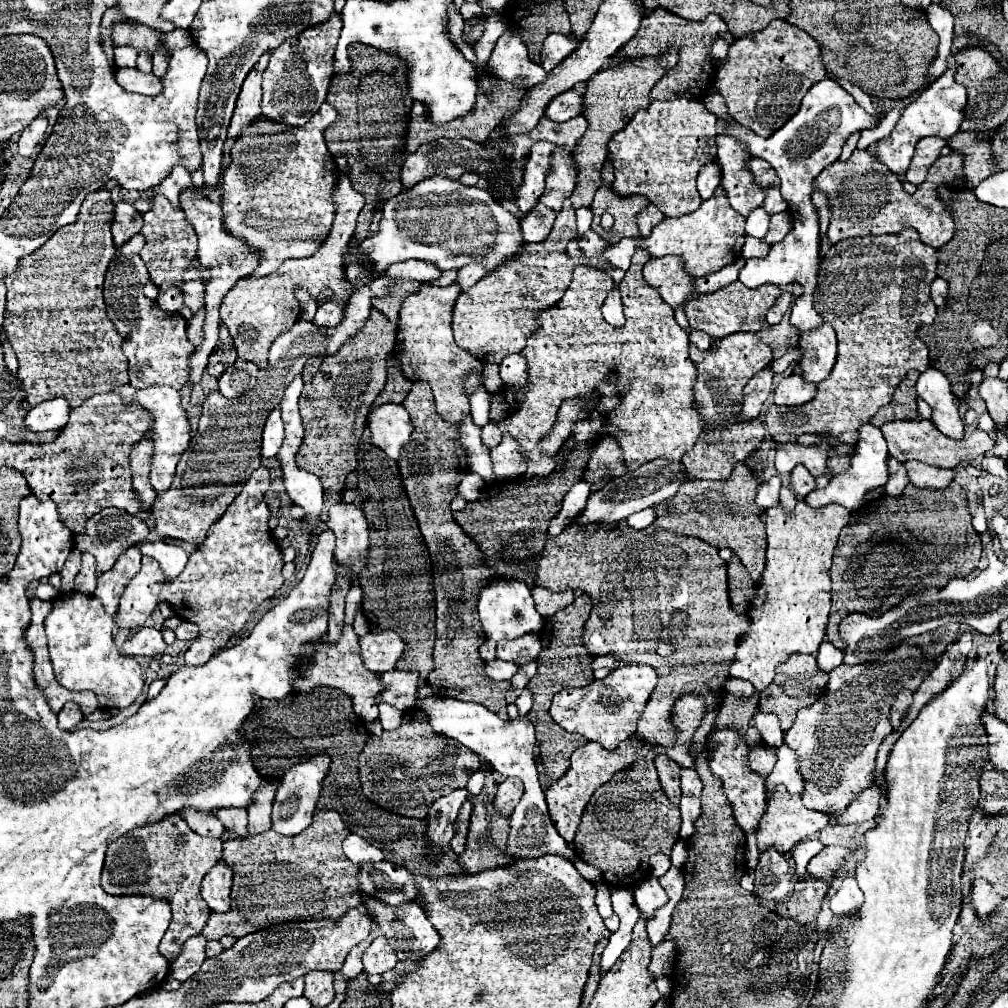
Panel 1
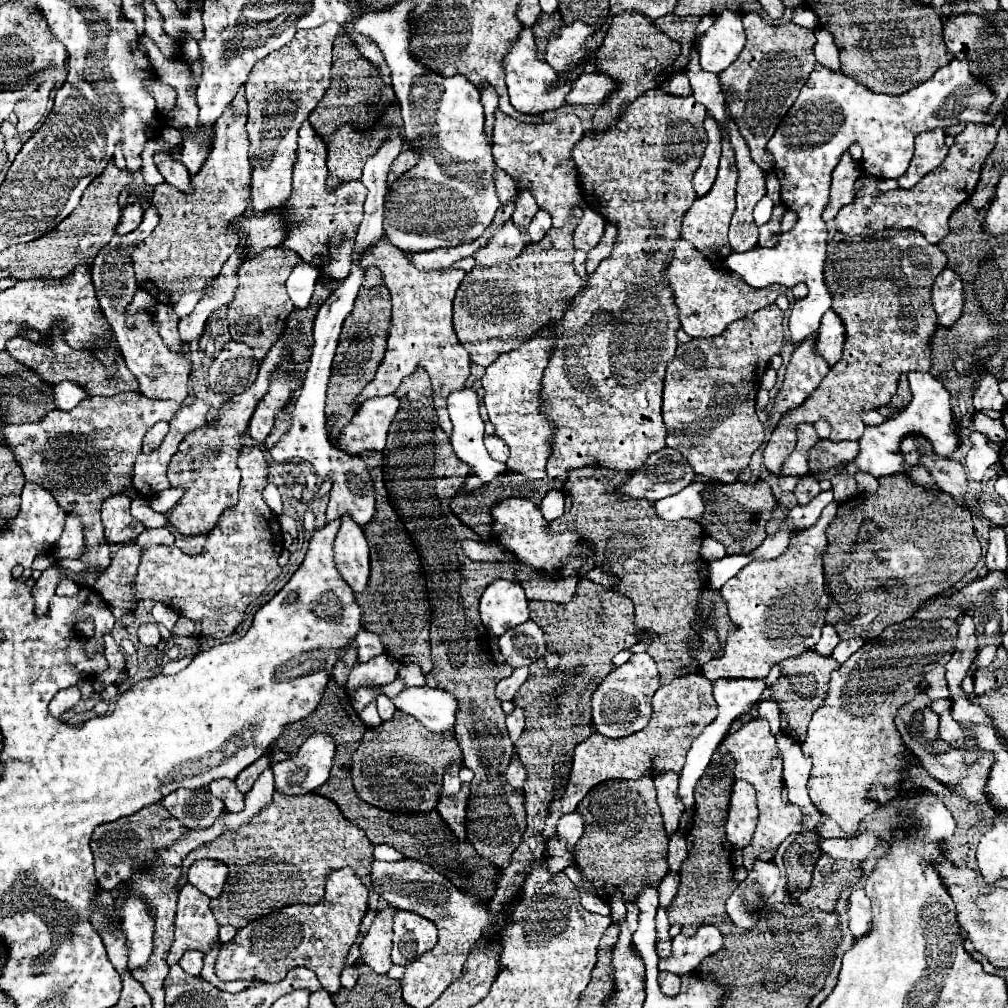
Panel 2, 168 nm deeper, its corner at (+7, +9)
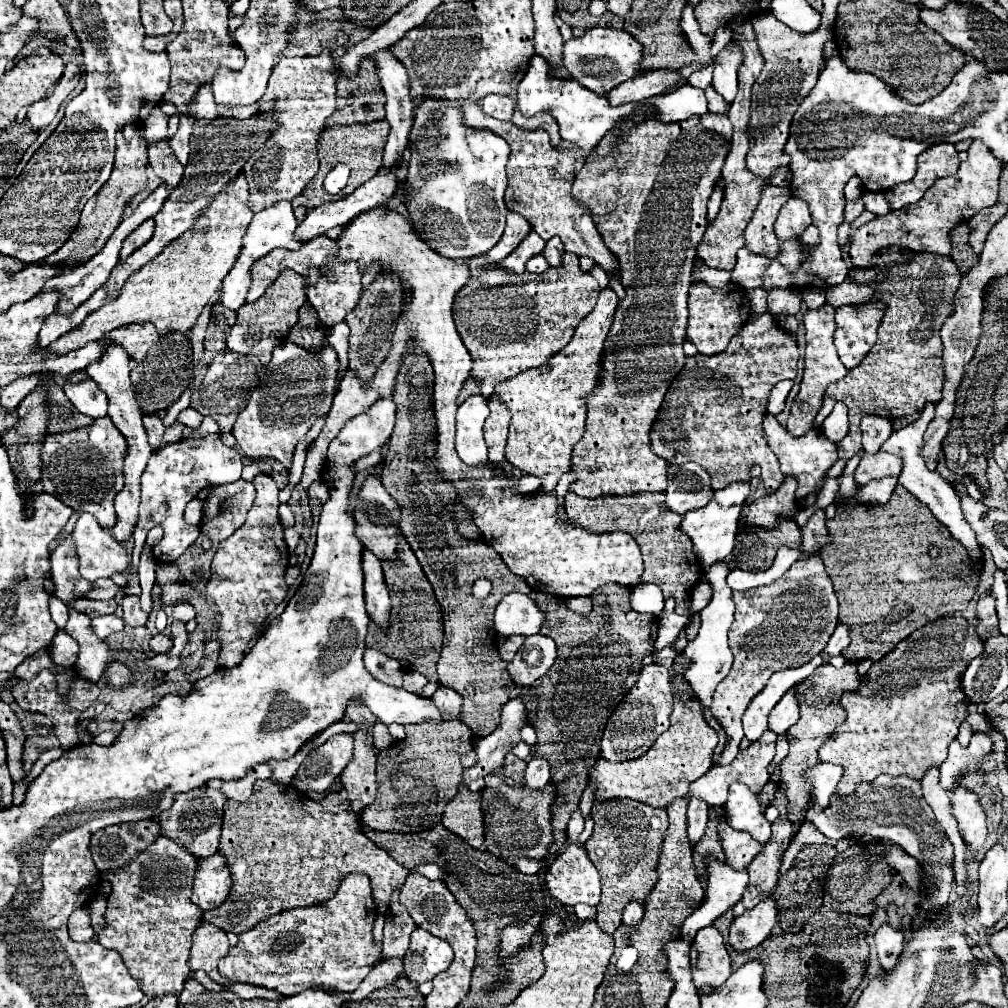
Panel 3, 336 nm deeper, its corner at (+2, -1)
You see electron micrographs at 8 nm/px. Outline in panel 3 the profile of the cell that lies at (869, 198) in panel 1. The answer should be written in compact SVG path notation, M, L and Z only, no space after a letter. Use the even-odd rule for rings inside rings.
M974 140L968 150L968 160L960 164L956 176L948 176L934 182L926 190L920 202L904 206L902 210L894 210L886 216L878 216L854 232L849 243L849 255L853 265L858 268L870 267L870 257L888 246L904 246L916 252L932 252L932 254L948 256L952 250L948 232L958 222L966 222L978 210L988 208L998 200L1000 172L1002 172L1002 162L992 156L986 144Z

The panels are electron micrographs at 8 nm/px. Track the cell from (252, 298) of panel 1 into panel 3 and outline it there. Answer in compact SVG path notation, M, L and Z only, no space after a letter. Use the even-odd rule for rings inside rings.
M284 270L278 276L278 280L268 288L270 290L266 290L264 296L260 296L256 302L244 304L238 310L236 324L232 326L232 332L226 338L226 348L228 350L238 352L238 354L254 354L254 356L260 358L260 362L264 366L270 362L274 346L284 342L284 338L288 336L290 328L298 322L298 310L306 302L302 276L298 276L292 270Z

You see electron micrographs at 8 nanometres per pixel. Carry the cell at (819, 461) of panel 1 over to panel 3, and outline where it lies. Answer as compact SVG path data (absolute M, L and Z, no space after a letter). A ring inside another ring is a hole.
M864 454L860 466L854 472L854 478L858 484L866 484L874 478L884 478L885 476L898 476L902 472L902 458L896 454Z

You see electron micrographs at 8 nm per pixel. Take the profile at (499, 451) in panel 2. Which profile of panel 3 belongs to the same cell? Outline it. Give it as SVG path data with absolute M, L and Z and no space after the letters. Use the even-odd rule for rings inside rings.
M492 394L488 398L488 408L490 408L490 416L486 418L486 424L484 424L484 440L488 446L488 460L494 466L500 466L506 462L504 446L506 446L506 436L508 436L510 412L506 410L504 402L500 402L498 394Z

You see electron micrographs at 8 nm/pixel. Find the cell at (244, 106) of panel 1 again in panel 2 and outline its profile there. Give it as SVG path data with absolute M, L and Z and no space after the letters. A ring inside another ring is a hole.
M245 90L237 92L233 102L227 106L227 110L221 114L221 118L213 126L213 150L209 150L209 156L205 164L201 166L201 172L193 176L193 194L183 194L177 188L169 184L161 184L155 188L151 206L157 208L159 212L159 224L157 228L149 234L149 240L141 242L131 258L133 258L133 268L137 276L139 288L147 290L151 296L155 296L163 304L175 304L185 292L191 290L201 290L213 276L221 272L221 266L225 260L235 252L237 248L237 234L229 230L229 222L235 220L237 216L245 214L251 210L251 196L249 196L249 138L245 132L245 120L247 120L247 100L245 100Z

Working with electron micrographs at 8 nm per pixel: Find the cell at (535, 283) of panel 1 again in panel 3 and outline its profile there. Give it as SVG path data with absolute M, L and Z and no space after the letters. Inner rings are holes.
M566 252L562 258L564 258L564 266L546 270L542 274L542 280L524 280L524 278L534 278L532 274L526 272L520 278L514 278L514 282L518 280L516 284L502 286L502 288L498 288L498 290L494 290L486 296L474 294L474 288L470 284L462 286L462 290L456 294L454 306L452 306L456 330L458 330L464 346L468 348L468 352L474 360L474 366L470 370L470 378L480 382L480 392L482 392L484 398L492 396L494 386L498 382L510 380L510 378L518 376L520 372L524 372L524 370L538 368L552 354L558 354L572 340L572 334L574 334L578 322L594 310L598 294L602 290L598 280L592 274L586 274L586 272L580 270L576 254Z

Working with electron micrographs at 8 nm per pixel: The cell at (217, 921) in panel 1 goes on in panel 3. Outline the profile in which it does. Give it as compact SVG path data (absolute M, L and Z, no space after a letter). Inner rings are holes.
M356 732L354 738L354 760L342 772L342 790L324 796L322 800L312 800L306 794L294 790L290 784L276 784L272 780L254 782L254 792L246 802L226 802L224 804L224 826L220 836L220 852L226 856L228 866L282 866L282 902L278 902L278 894L274 890L266 890L262 882L242 882L246 890L238 890L238 906L226 898L226 902L210 912L204 912L204 922L210 922L224 932L242 934L244 930L254 928L264 918L296 908L296 906L314 906L326 902L336 890L340 880L350 872L368 874L372 880L372 894L376 904L388 904L390 894L406 882L408 870L392 860L384 850L380 850L370 838L366 838L360 828L360 810L376 798L376 752L366 744L366 734Z

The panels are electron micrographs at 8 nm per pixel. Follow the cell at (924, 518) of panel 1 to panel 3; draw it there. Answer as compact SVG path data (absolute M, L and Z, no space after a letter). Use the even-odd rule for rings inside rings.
M896 486L892 498L882 506L872 504L856 504L836 510L836 518L826 522L830 532L830 544L822 548L820 556L824 560L826 572L832 578L834 592L840 602L840 622L850 626L850 646L842 652L848 662L860 660L882 660L898 642L906 640L914 630L922 628L928 622L934 622L946 614L966 610L968 602L974 596L974 590L982 576L982 566L972 574L968 566L968 552L962 544L958 544L946 526L942 526L934 514L918 502L906 488ZM928 546L938 546L940 556L930 558Z

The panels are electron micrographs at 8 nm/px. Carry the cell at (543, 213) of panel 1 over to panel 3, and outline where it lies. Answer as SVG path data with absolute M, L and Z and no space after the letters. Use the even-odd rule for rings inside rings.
M560 238L548 240L542 254L544 254L544 258L550 262L550 266L562 266L562 254L564 254L562 240L560 240Z

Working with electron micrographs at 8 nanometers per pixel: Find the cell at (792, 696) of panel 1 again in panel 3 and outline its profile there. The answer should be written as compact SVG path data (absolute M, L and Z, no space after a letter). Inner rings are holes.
M822 664L812 676L808 676L800 686L796 686L796 698L800 702L800 720L788 730L790 752L780 766L782 768L780 784L786 786L786 796L790 802L790 822L796 822L810 802L810 782L802 782L802 774L808 768L814 768L816 764L820 764L820 758L818 758L820 744L826 742L826 738L834 734L838 724L846 720L846 712L840 706L842 694L858 692L858 688L860 688L860 676L856 672L856 664L846 664L840 670L830 664Z

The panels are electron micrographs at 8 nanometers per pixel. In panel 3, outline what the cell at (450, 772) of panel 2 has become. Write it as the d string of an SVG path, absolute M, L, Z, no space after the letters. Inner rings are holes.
M514 698L508 704L504 704L502 720L500 720L498 728L474 746L476 754L478 754L478 764L470 770L464 770L462 784L466 784L468 780L484 778L484 776L500 770L500 766L504 766L506 754L522 740L520 728L526 724L528 724L528 718L524 712L522 698Z

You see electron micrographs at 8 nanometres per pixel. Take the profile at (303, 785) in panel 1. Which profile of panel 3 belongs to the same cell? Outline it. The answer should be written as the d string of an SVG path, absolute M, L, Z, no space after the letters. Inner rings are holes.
M354 734L332 736L326 744L312 750L298 770L294 788L300 792L324 792L336 776L348 766L354 752Z

